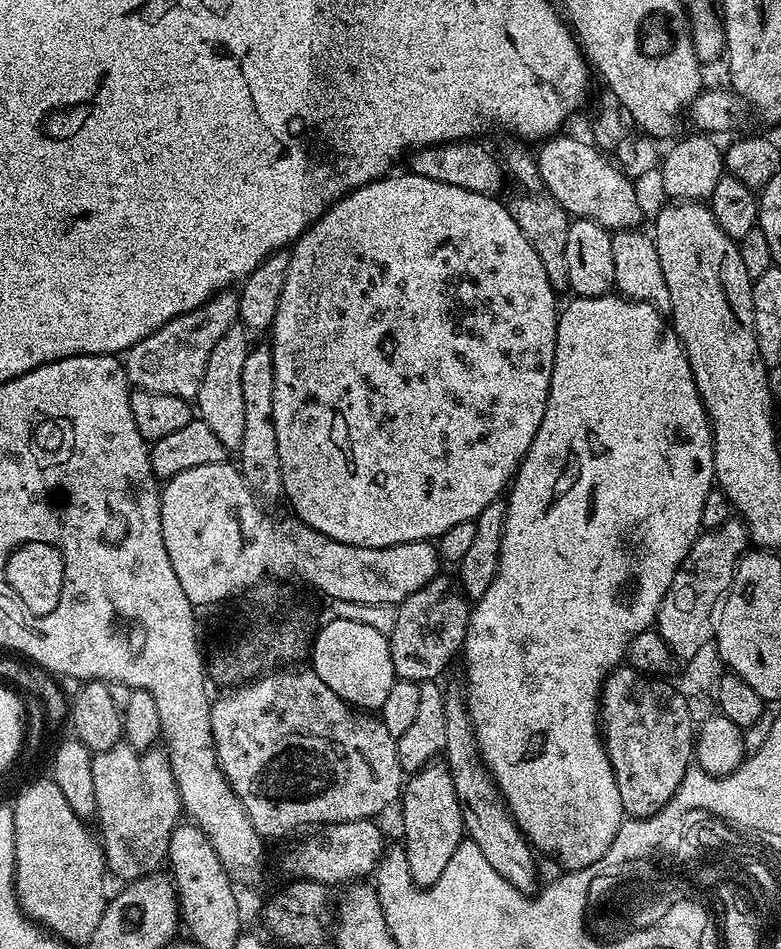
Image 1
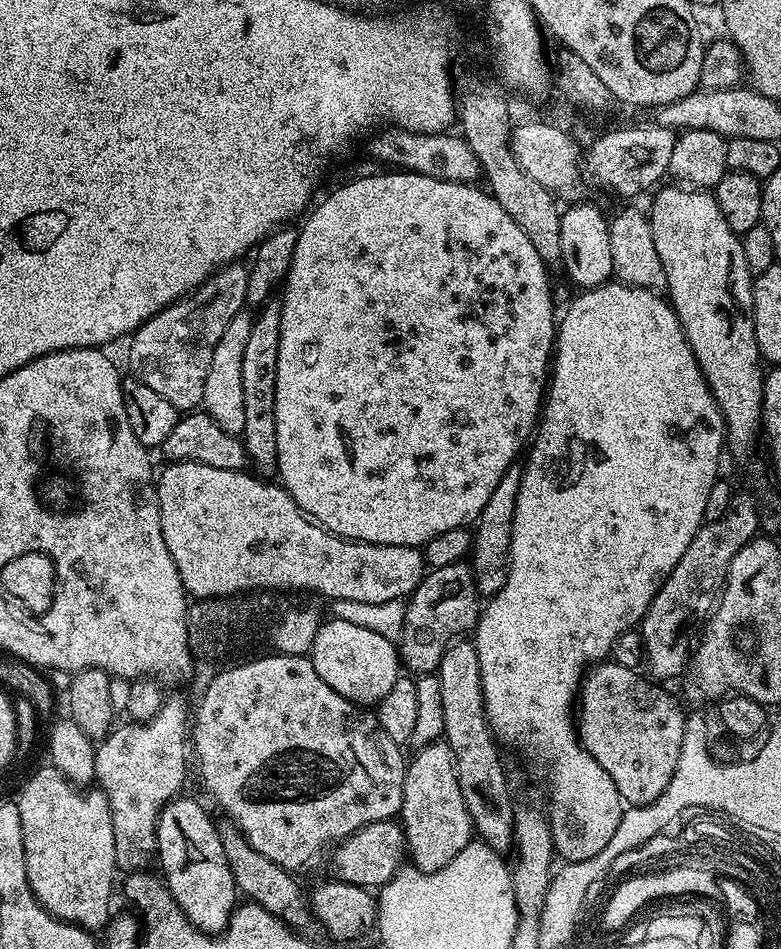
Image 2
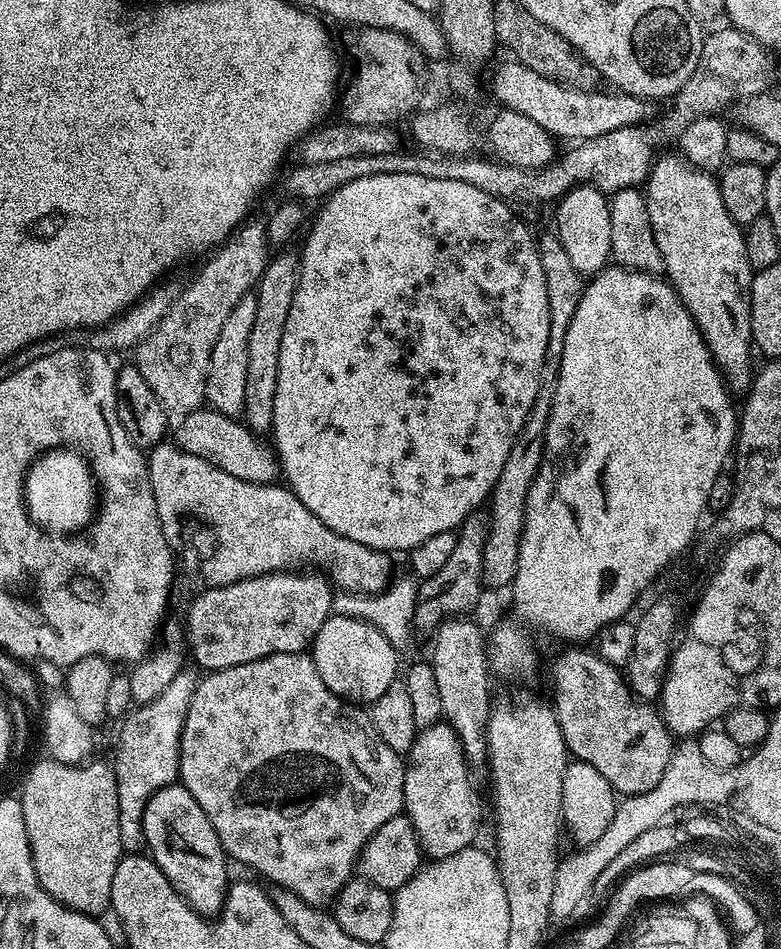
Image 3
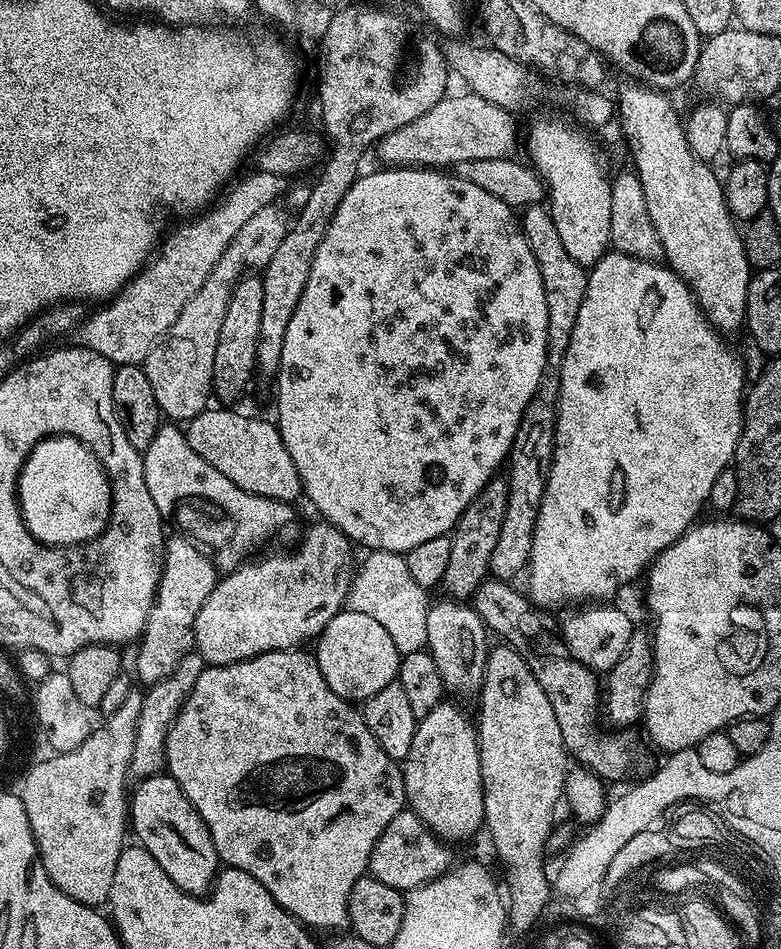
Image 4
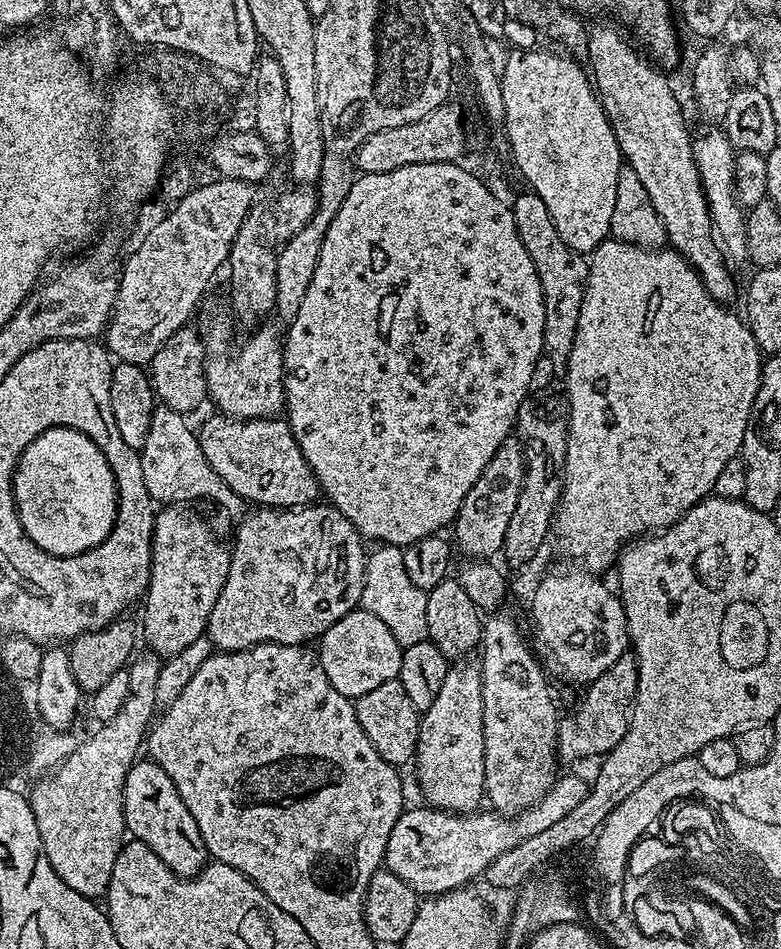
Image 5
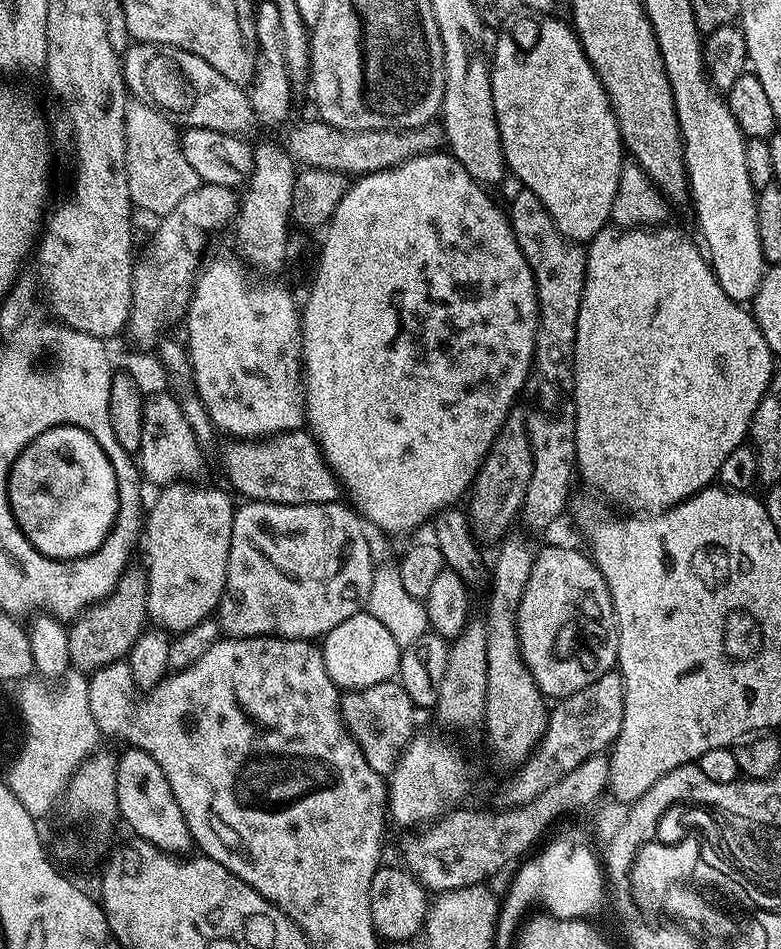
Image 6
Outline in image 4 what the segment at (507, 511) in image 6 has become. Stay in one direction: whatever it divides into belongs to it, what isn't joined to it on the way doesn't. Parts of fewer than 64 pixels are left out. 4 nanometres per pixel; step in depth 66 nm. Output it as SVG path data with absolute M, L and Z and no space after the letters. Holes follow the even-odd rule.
M493 478L479 494L462 510L462 518L458 518L456 527L450 535L450 563L446 566L446 574L442 574L439 587L444 588L443 595L461 602L467 601L476 593L479 586L488 575L490 554L494 554L494 545L498 542L498 530L502 530L502 518L506 514L508 501L508 482L504 478Z

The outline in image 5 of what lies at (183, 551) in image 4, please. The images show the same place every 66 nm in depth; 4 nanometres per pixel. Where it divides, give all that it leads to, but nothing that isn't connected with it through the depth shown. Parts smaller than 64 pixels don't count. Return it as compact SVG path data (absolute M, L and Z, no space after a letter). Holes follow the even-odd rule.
M164 506L156 513L156 521L152 523L152 565L150 566L150 578L148 579L148 591L142 597L144 604L144 628L142 624L142 640L144 640L149 649L155 652L161 658L167 658L178 654L185 646L190 646L199 636L205 635L208 631L208 619L210 610L214 610L214 602L218 602L218 594L222 594L222 586L226 586L226 574L230 566L230 548L227 543L216 537L216 532L199 516L196 512L191 512L188 506Z

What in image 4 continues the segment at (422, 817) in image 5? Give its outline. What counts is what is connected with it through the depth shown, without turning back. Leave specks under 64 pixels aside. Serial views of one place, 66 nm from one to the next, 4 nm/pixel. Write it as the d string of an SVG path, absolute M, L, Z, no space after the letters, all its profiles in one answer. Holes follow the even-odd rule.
M405 810L390 821L382 838L378 838L370 854L368 872L378 878L378 882L386 882L386 886L394 886L407 894L426 882L437 880L441 874L453 867L454 859L452 860L452 852L448 848L451 847L435 832L431 832L416 812Z

